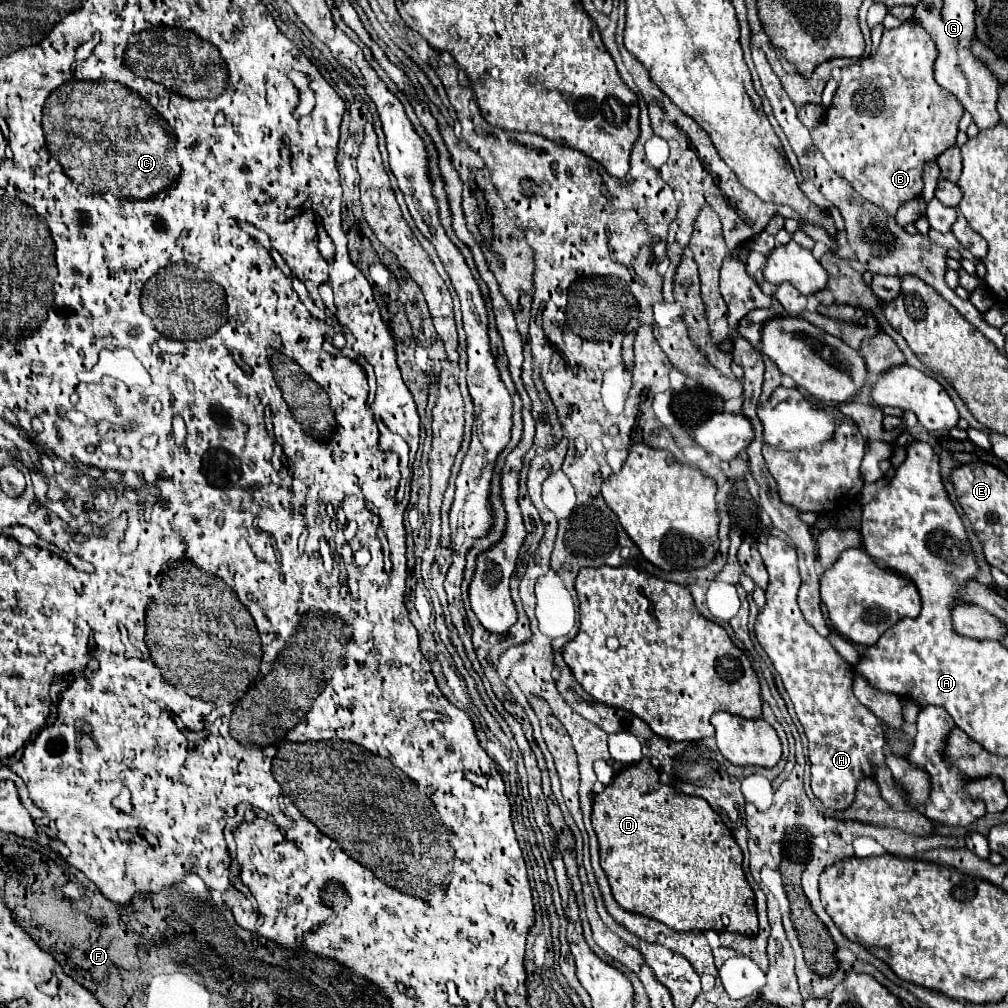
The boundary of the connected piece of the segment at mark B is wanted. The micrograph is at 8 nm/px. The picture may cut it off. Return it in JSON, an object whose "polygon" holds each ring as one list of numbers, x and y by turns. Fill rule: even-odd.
{"polygon":[[905,21,897,29,885,29,877,53,867,59,859,59,841,73,841,85,827,109,823,127,811,129,815,147,825,155,829,165,843,175,851,187,867,201,883,207,889,215,923,191,923,167,927,161,935,161,945,149,955,145,957,123,963,115,963,107,949,91,943,91,933,81,933,61,937,47,929,35,913,21]]}

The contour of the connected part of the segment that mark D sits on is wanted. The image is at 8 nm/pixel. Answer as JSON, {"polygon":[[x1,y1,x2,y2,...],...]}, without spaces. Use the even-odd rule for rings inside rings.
{"polygon":[[645,757,641,763,625,767,615,783,607,785,593,803,593,829,601,845,601,867,607,873,609,885,613,877,615,901,639,915,657,919,675,931,733,931,741,935,757,935,755,895,749,887,741,861,741,849,733,833,721,823,721,817,701,797,685,795,667,783,661,783,657,769]]}

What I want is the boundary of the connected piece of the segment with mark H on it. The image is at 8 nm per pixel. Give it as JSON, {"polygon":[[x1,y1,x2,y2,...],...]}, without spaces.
{"polygon":[[761,537,759,553,769,573,769,587,765,591,767,605,761,609,755,623,757,641,781,675,809,739,811,789,815,797,829,809,847,809,853,803,859,779,871,777,873,765,885,767,883,727,879,719,853,695,851,665,825,637,817,635,801,615,797,605,797,591,801,585,797,551,779,537]]}

